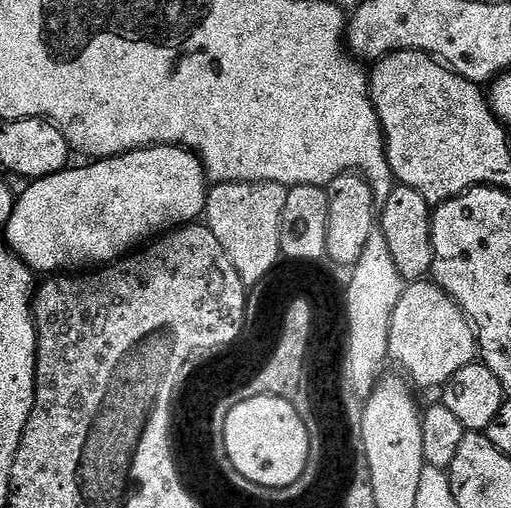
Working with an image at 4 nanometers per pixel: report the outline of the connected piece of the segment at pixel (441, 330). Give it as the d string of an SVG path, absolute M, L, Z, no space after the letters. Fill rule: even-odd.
M432 281L406 286L399 305L395 305L395 313L391 313L389 359L414 388L444 388L447 380L455 377L459 369L474 363L478 355L473 324L451 295Z

